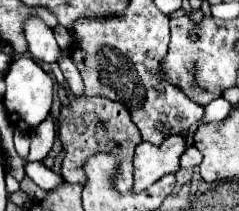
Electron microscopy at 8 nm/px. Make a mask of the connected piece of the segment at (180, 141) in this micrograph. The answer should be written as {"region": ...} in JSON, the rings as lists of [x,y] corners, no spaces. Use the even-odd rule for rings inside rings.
{"region":[[[173,135],[160,146],[142,141],[134,154],[134,186],[132,192],[142,192],[166,174],[176,174],[180,168],[180,156],[184,152],[184,137]]]}

